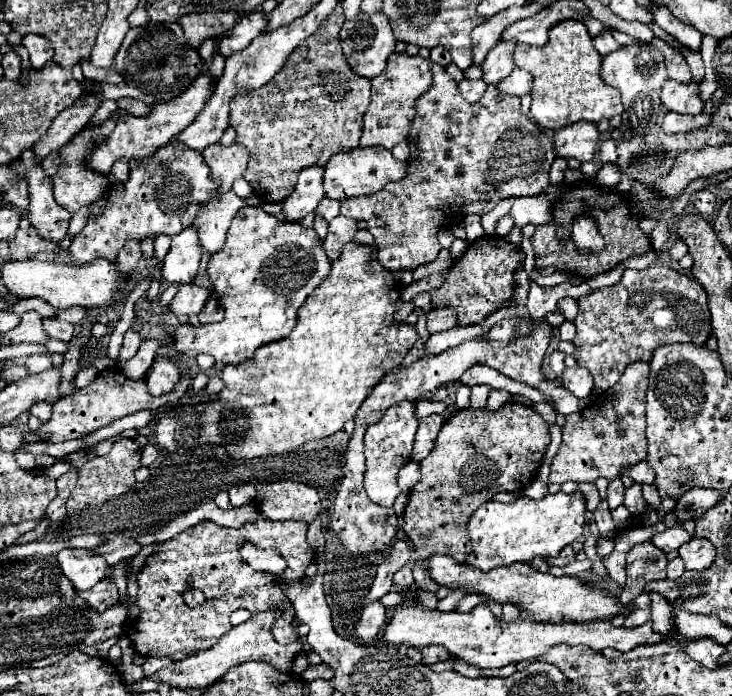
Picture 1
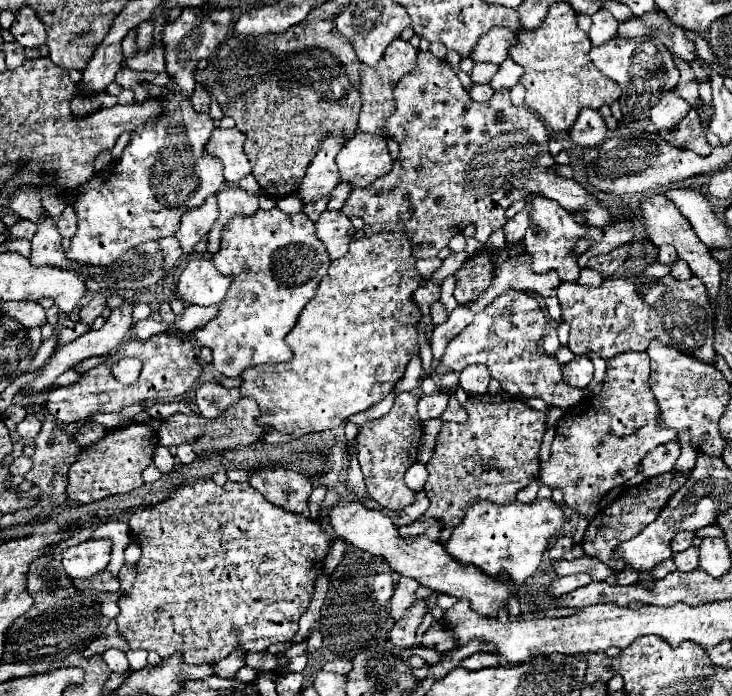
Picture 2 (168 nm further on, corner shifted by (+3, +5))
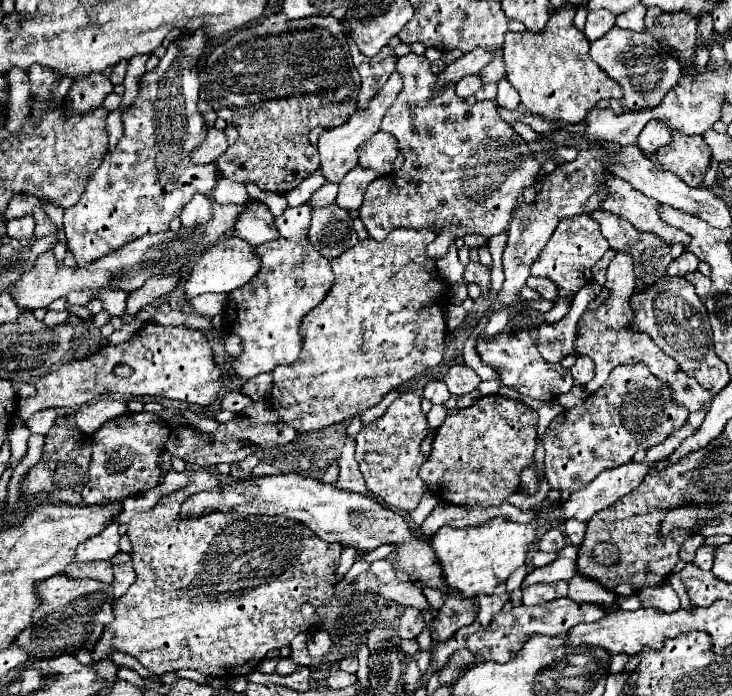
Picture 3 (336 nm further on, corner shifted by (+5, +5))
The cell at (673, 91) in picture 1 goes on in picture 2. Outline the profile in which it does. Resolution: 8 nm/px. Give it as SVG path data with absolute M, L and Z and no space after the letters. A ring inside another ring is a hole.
M674 90L664 92L660 104L656 104L650 110L650 120L656 126L656 130L670 130L674 128L686 114L690 112L690 106L686 100L682 100Z

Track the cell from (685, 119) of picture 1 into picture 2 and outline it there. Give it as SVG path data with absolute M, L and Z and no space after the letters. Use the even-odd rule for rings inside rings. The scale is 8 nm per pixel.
M690 110L688 116L682 122L678 122L678 126L674 126L672 130L660 132L660 136L668 144L674 144L678 148L690 148L692 152L698 152L700 156L708 156L710 148L712 148L704 136L696 110Z

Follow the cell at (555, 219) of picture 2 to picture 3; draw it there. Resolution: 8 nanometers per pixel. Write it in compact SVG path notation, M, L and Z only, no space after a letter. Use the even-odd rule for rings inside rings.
M578 214L578 216L572 216L572 218L560 220L552 238L542 248L540 256L534 260L534 264L530 268L532 276L550 278L560 288L560 296L556 298L556 306L550 312L544 314L544 320L548 324L556 324L568 314L568 310L570 310L570 304L566 302L568 294L578 292L586 282L590 282L590 278L592 278L590 270L596 264L596 260L600 260L604 256L606 250L608 250L608 242L604 240L604 236L600 232L600 226L588 214Z

